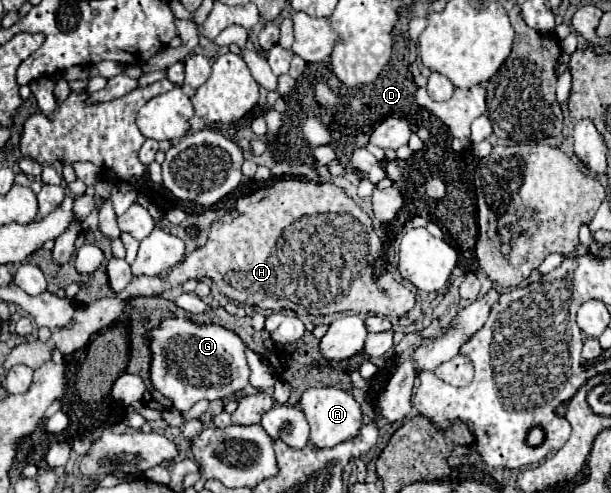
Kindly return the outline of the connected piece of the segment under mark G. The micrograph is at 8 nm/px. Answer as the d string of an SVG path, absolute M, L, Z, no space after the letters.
M169 318L159 324L157 330L149 332L151 348L153 348L153 364L151 364L151 382L153 386L169 400L179 412L187 412L199 400L217 400L229 394L241 392L249 384L249 366L245 356L245 344L235 334L221 326L205 326L195 324L187 318Z

